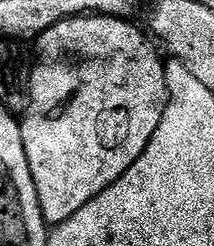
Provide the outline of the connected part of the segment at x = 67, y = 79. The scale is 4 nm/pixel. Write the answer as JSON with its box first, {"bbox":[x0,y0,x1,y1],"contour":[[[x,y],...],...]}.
{"bbox":[20,16,168,225],"contour":[[[73,16],[64,22],[56,22],[56,26],[52,26],[37,37],[38,57],[32,60],[32,67],[29,69],[30,105],[26,115],[21,117],[20,123],[24,154],[28,154],[28,166],[32,170],[32,182],[36,182],[36,194],[40,202],[40,210],[47,225],[63,224],[65,220],[72,218],[72,214],[76,214],[76,210],[88,206],[88,202],[92,202],[101,192],[108,190],[108,186],[115,184],[136,162],[136,158],[140,158],[140,154],[144,154],[152,134],[156,134],[156,126],[160,126],[160,122],[164,118],[164,110],[168,103],[166,64],[154,53],[155,45],[152,43],[151,37],[145,31],[142,33],[136,25],[137,23],[129,20],[121,20],[111,16]]]}

